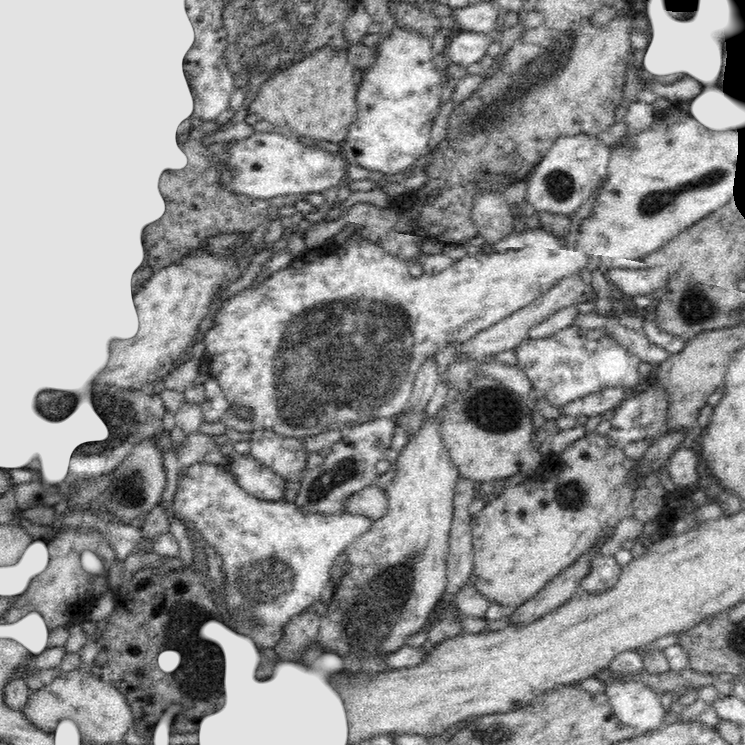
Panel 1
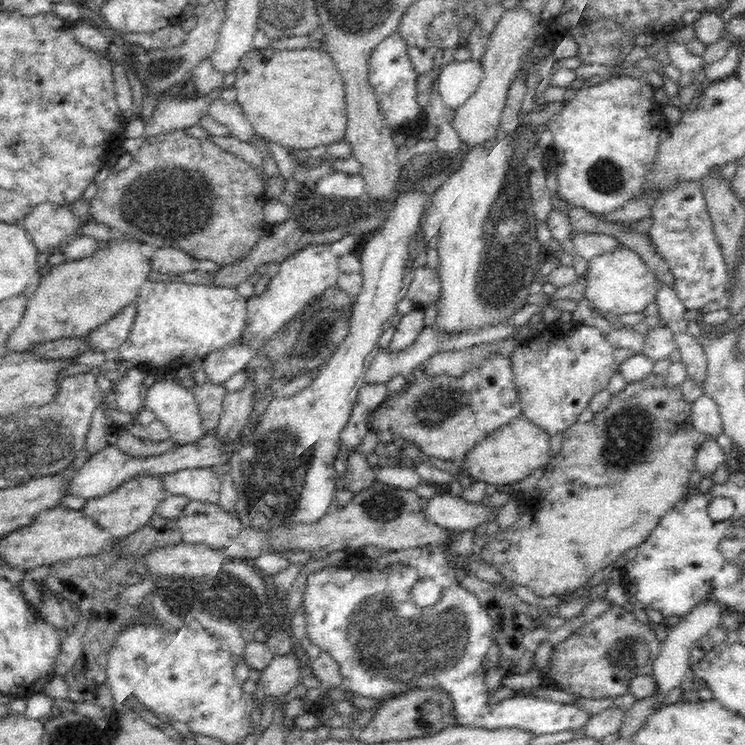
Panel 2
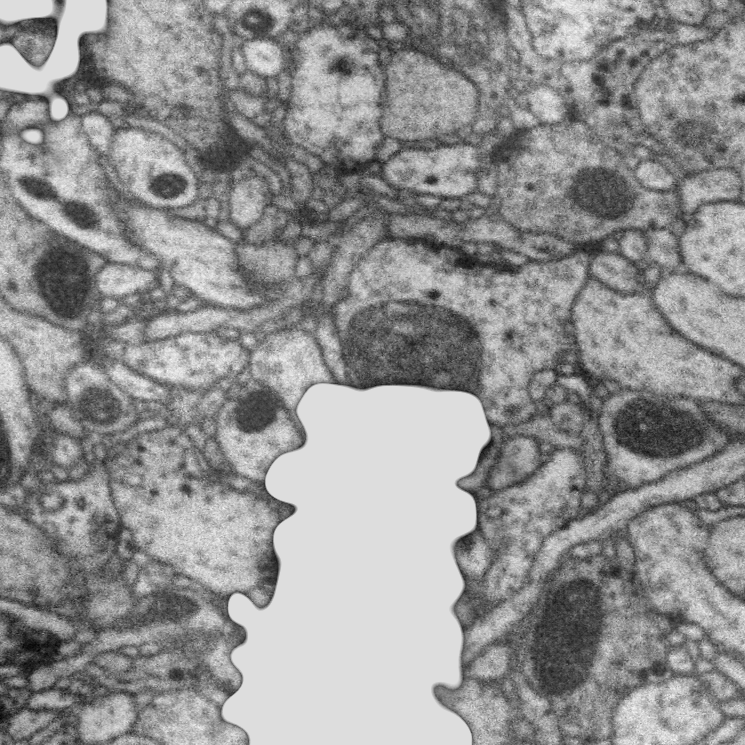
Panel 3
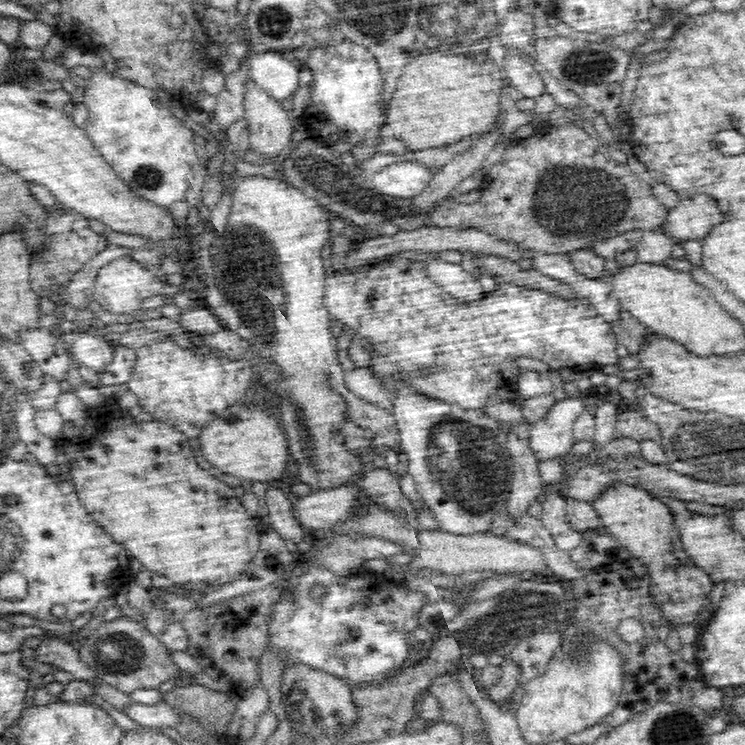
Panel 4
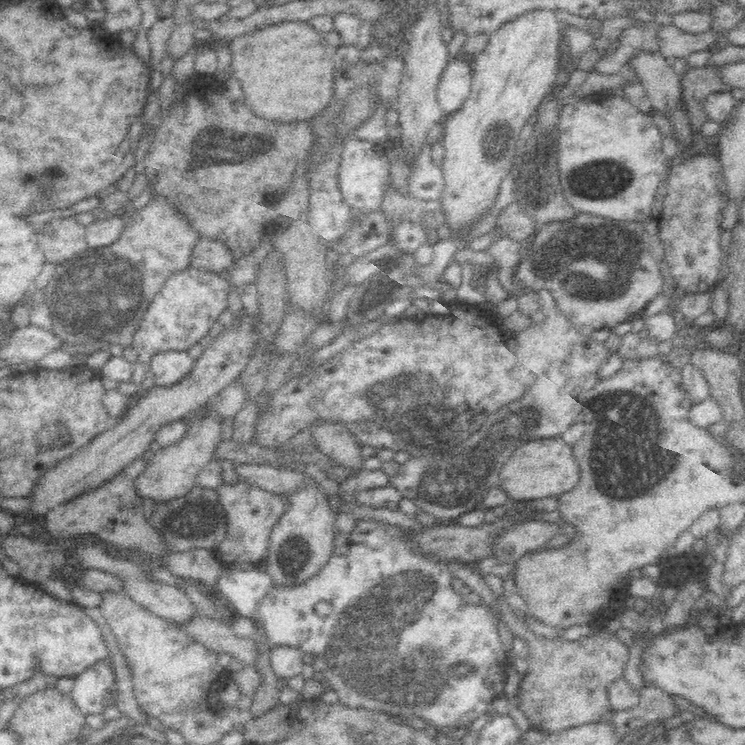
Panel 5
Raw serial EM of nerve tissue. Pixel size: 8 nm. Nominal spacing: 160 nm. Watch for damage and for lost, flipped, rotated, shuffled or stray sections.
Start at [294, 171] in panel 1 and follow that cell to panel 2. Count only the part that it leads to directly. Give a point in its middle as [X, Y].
[339, 185]

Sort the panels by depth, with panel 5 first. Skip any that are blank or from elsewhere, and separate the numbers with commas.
5, 2, 4, 3, 1

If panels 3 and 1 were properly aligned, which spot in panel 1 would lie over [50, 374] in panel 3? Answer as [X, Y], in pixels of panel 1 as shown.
[707, 377]

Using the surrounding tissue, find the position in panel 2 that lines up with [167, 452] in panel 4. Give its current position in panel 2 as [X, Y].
[579, 452]

